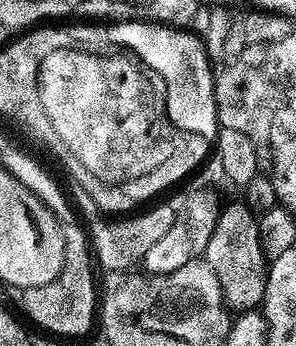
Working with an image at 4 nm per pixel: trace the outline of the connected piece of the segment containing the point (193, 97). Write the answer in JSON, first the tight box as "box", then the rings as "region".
{"box":[108,21,219,140],"region":[[[129,21],[124,25],[117,25],[114,32],[109,32],[108,35],[109,39],[115,41],[126,52],[134,51],[129,53],[136,56],[150,72],[153,70],[165,82],[165,112],[169,114],[169,120],[178,131],[199,133],[207,140],[216,140],[219,124],[217,102],[213,92],[215,71],[212,71],[214,68],[211,66],[209,54],[205,51],[205,44],[198,36],[196,39],[189,29],[148,21]]]}

